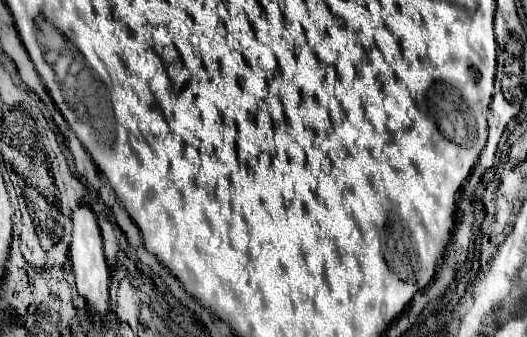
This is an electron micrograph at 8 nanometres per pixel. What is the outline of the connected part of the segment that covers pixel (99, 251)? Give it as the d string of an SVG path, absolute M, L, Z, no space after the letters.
M77 204L77 208L71 214L73 220L73 238L69 246L69 258L71 258L71 270L75 274L77 292L89 302L93 310L97 310L101 316L107 316L109 310L109 264L103 254L103 240L101 230L97 226L95 214L87 204Z

